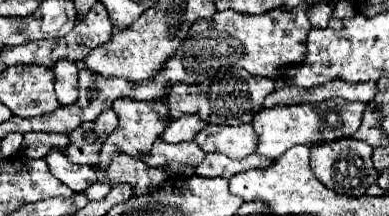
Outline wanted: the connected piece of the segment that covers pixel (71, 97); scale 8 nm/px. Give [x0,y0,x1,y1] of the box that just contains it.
[51,61,77,105]

